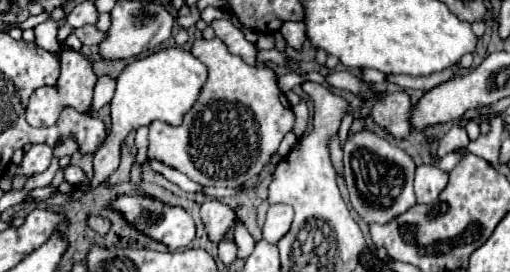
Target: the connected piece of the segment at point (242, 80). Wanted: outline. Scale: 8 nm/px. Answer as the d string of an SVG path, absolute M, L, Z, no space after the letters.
M195 39L191 53L205 63L209 75L199 93L195 105L185 113L181 125L167 125L163 121L153 121L149 125L148 159L155 158L163 161L169 167L179 169L189 179L205 185L205 187L241 187L247 179L259 175L269 157L279 149L283 137L293 127L293 111L285 95L279 91L275 75L267 67L247 65L239 55L233 55L221 39L205 41Z

